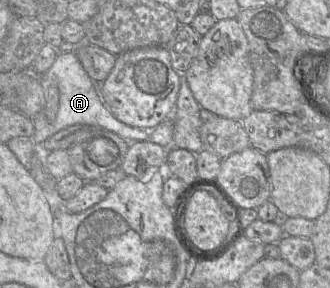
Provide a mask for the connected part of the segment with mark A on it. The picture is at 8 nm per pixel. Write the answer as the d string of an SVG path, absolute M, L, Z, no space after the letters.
M75 52L58 54L54 63L49 68L49 70L45 74L40 75L38 77L41 83L43 84L44 88L45 88L45 85L47 84L52 84L52 85L57 86L59 90L59 107L58 107L56 118L52 122L46 119L43 111L35 115L33 118L30 118L34 126L34 135L32 136L32 140L36 145L42 145L42 143L45 140L53 136L55 133L61 131L62 129L65 129L69 126L76 125L76 124L84 124L84 125L99 127L107 131L110 131L128 142L150 141L166 148L173 147L172 141L173 141L173 132L174 132L174 122L172 119L172 115L171 117L167 117L165 120L163 120L154 129L131 127L120 122L111 114L111 112L103 103L103 100L100 96L99 88L97 87L96 82L94 82L89 77L87 72L84 70Z

